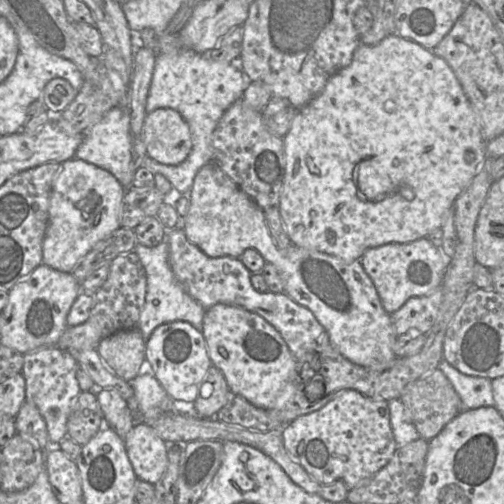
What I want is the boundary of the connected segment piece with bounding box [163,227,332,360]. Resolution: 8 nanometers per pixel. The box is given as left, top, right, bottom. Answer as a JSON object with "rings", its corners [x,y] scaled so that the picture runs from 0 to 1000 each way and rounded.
{"rings":[[[349,450],[327,452],[323,480],[333,482],[335,524],[347,552],[407,615],[429,603],[450,603],[512,623],[556,661],[587,714],[615,698],[659,687],[649,657],[611,611],[591,603],[565,581],[510,579],[498,562],[500,542],[474,512],[419,512],[379,482],[361,454]]]}

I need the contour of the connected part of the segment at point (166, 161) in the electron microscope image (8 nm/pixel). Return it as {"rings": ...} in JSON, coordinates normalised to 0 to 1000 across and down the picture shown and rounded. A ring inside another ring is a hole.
{"rings":[[[337,214],[290,226],[282,274],[292,310],[323,327],[353,327],[381,294],[379,264],[355,222]]]}

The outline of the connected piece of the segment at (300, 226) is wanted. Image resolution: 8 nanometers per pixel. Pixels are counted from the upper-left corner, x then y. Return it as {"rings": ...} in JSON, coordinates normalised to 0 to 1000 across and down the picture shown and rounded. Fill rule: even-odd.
{"rings":[[[770,69],[742,91],[716,87],[702,107],[698,125],[667,145],[643,179],[611,208],[589,218],[579,252],[562,274],[567,339],[552,417],[567,462],[583,486],[665,508],[681,520],[712,518],[732,492],[772,482],[812,482],[875,452],[885,423],[899,413],[907,391],[929,369],[946,341],[948,327],[966,313],[966,282],[956,270],[940,218],[899,139],[857,99],[790,69]]]}

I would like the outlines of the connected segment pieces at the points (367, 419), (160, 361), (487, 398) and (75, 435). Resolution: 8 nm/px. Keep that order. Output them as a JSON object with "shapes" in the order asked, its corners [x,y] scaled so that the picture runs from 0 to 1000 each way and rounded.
{"shapes":[[[[706,774],[669,780],[637,812],[597,823],[560,849],[569,897],[637,962],[679,956],[694,972],[758,931],[790,889],[774,839],[770,798]]],[[[347,637],[313,647],[290,679],[290,712],[302,740],[343,794],[385,798],[397,764],[419,728],[407,673],[377,641]]],[[[881,712],[869,728],[897,760],[911,784],[917,813],[980,808],[976,754],[919,742]]],[[[161,778],[141,802],[133,833],[133,867],[165,885],[208,845],[190,784]]]]}

